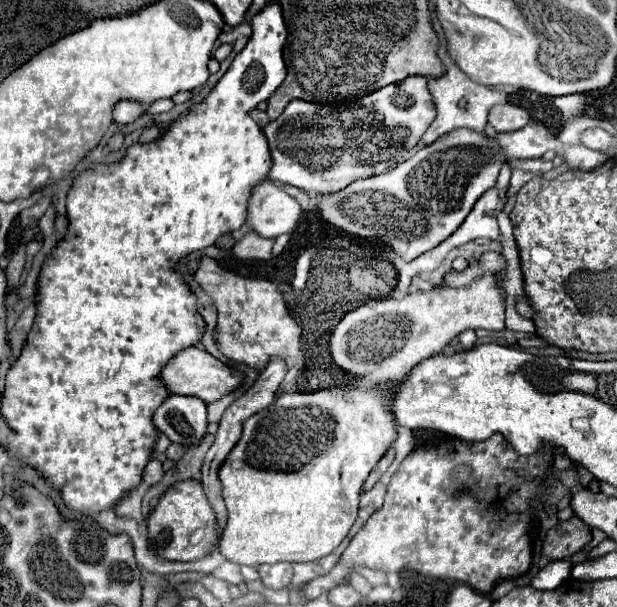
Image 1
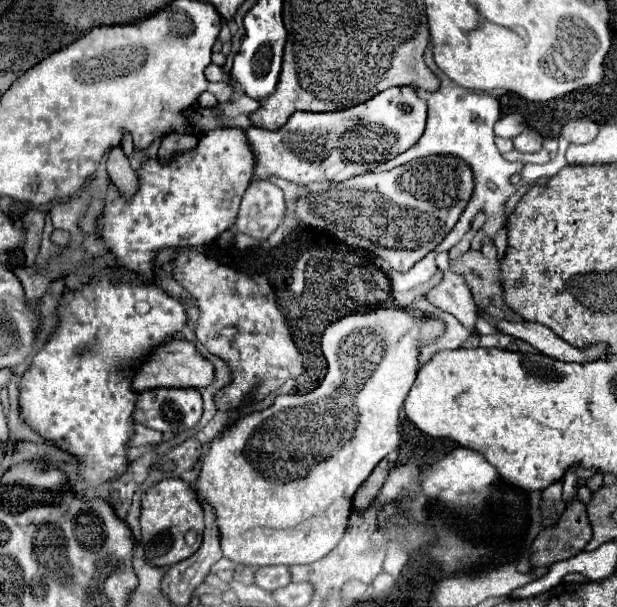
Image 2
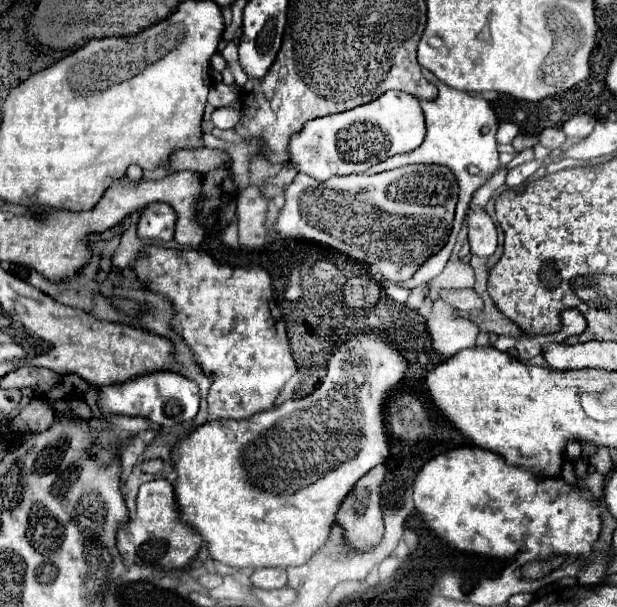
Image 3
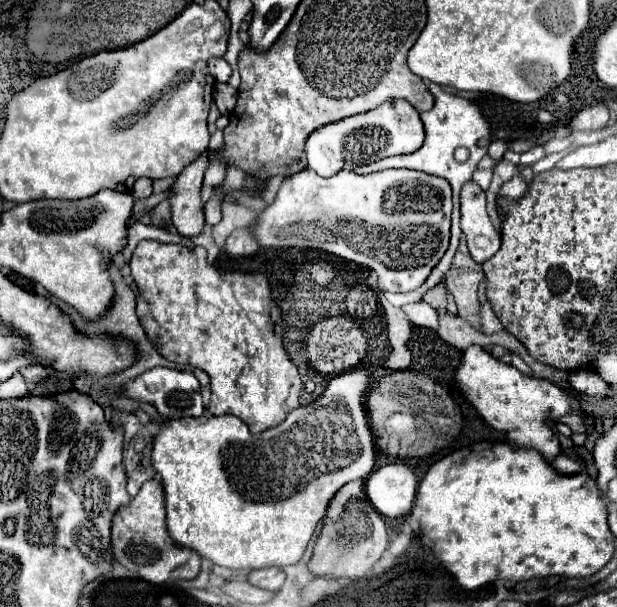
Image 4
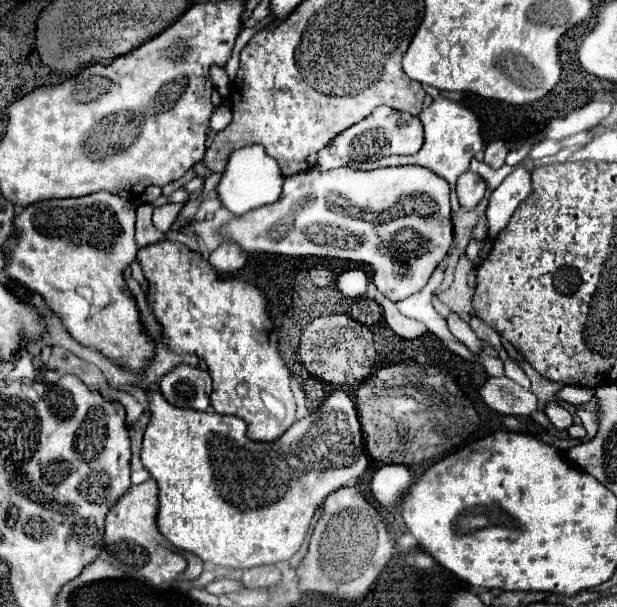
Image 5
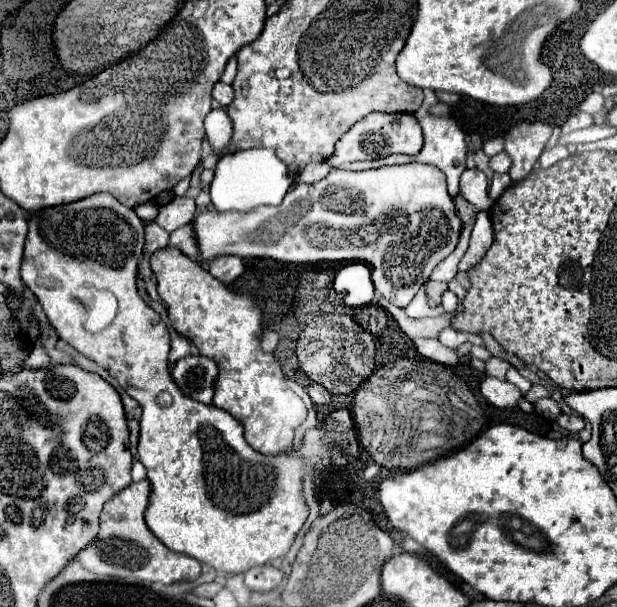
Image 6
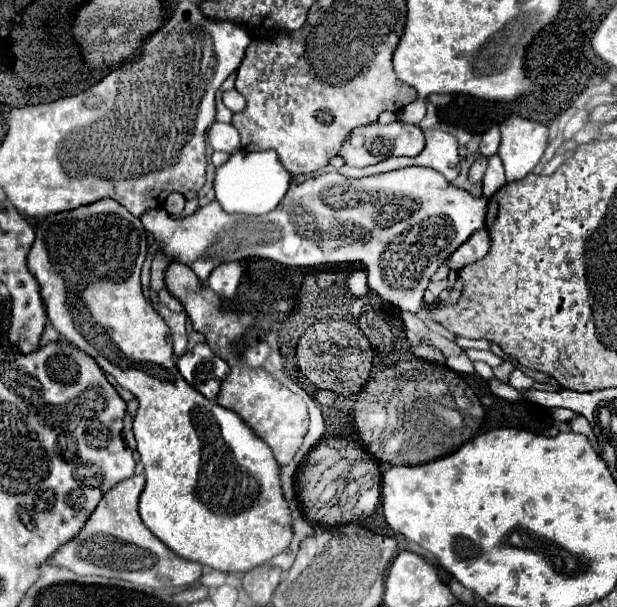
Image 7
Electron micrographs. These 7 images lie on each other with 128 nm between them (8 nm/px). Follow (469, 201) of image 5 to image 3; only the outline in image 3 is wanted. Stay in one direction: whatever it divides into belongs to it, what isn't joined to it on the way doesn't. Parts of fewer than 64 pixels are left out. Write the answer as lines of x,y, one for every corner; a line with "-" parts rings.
468,210
468,242
472,254
488,258
496,252
498,246
496,226
486,210

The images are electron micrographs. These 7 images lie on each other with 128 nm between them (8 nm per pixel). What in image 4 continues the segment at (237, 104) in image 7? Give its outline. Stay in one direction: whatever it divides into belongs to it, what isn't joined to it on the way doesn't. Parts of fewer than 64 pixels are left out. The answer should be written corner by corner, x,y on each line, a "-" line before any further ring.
224,58
208,60
208,70
216,78
216,82
228,82
230,74
232,74
232,68
228,66
228,62

